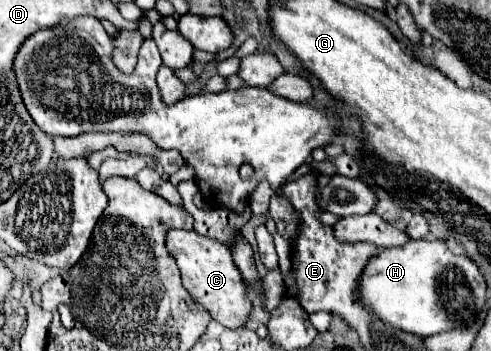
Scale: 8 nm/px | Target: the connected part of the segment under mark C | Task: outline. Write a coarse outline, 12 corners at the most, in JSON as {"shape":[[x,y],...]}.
{"shape":[[170,230],[182,284],[222,326],[244,328],[248,284],[220,240]]}

